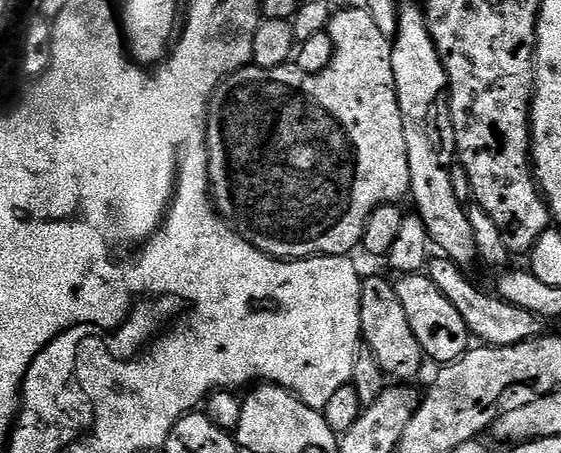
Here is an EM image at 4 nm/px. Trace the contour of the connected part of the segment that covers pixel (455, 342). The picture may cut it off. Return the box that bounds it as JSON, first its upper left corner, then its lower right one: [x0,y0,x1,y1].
[396,273,471,364]

